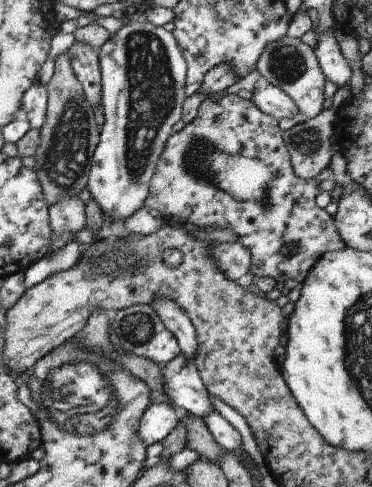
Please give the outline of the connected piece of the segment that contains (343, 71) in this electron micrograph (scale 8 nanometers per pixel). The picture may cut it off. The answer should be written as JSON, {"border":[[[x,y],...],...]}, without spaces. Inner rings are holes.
{"border":[[[335,30],[318,35],[318,42],[314,51],[325,79],[336,84],[337,89],[349,86],[353,72],[349,66],[350,61],[340,51]]]}

